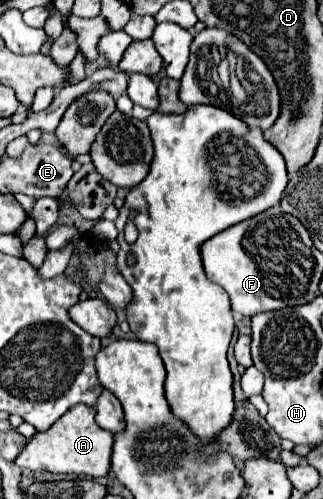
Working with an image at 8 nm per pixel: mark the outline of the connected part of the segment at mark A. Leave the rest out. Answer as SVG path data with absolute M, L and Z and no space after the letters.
M76 404L52 428L46 432L36 432L34 438L28 440L18 454L16 464L26 470L48 470L60 474L86 474L90 478L104 478L110 472L112 444L114 434L94 422L94 408Z

